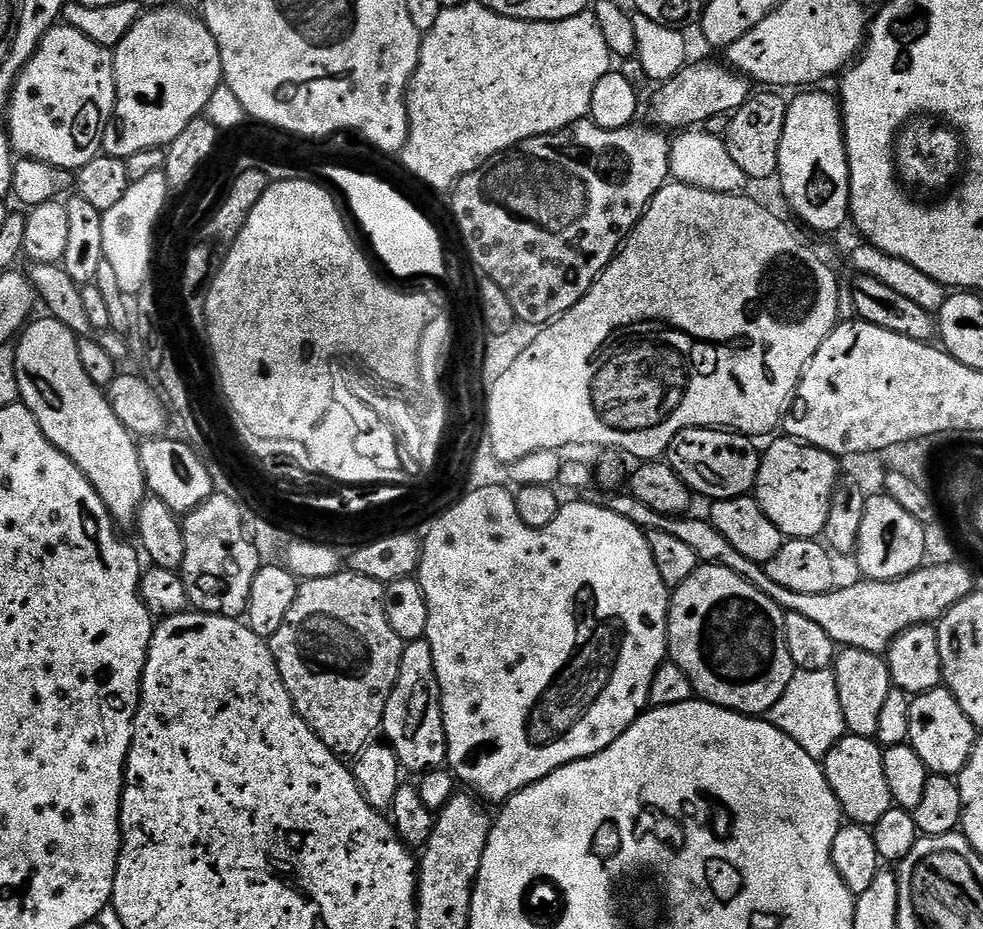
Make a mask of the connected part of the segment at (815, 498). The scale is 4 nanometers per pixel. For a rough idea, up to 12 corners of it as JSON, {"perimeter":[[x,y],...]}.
{"perimeter":[[779,438],[754,495],[785,538],[823,533],[842,473],[832,453]]}

